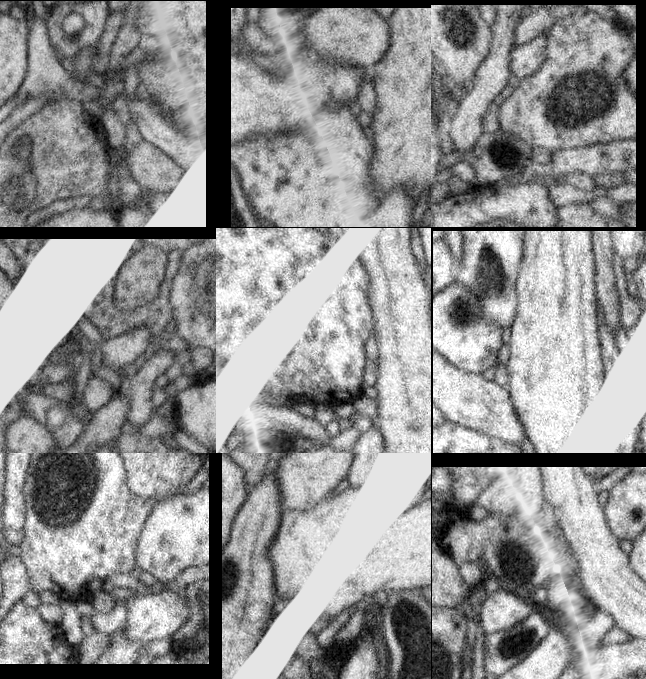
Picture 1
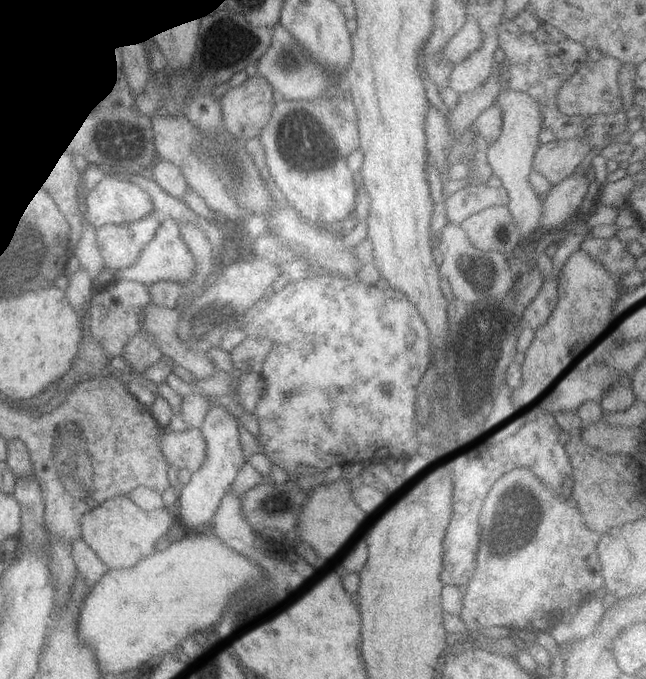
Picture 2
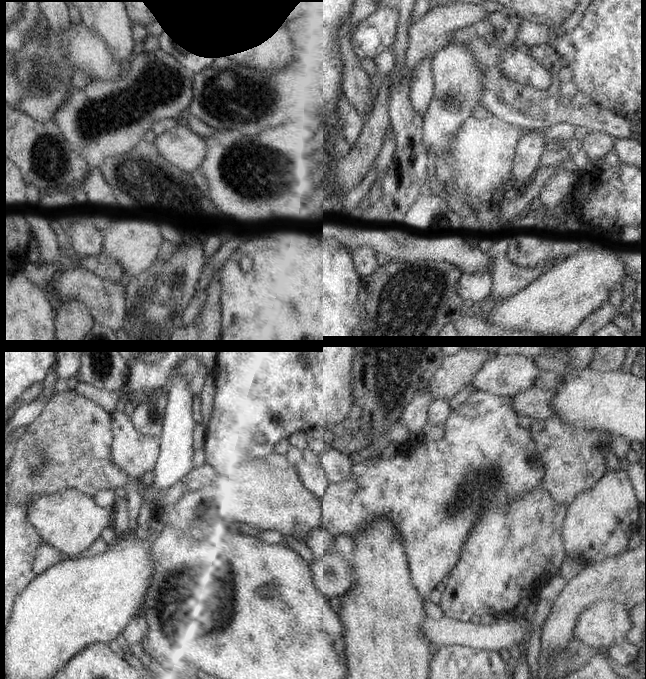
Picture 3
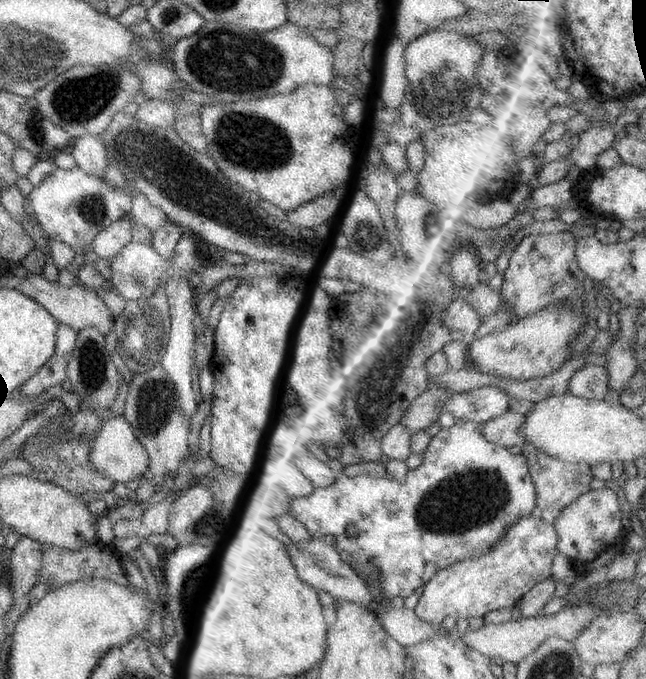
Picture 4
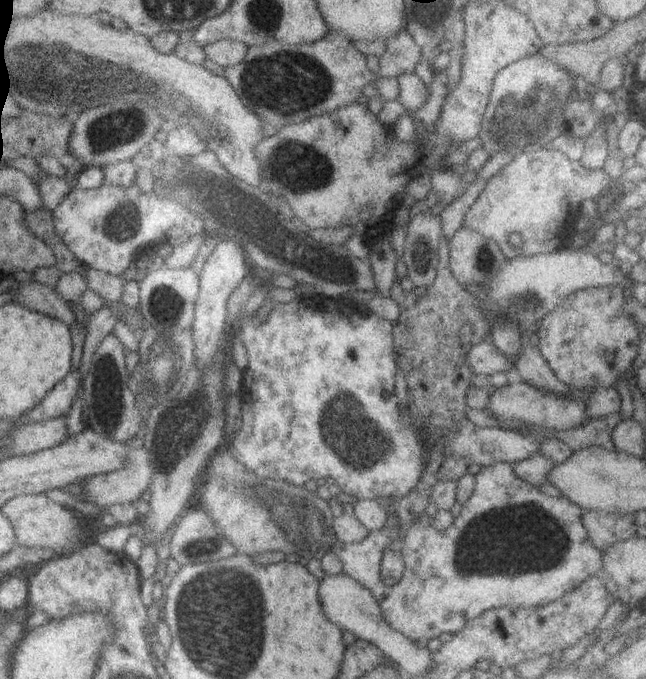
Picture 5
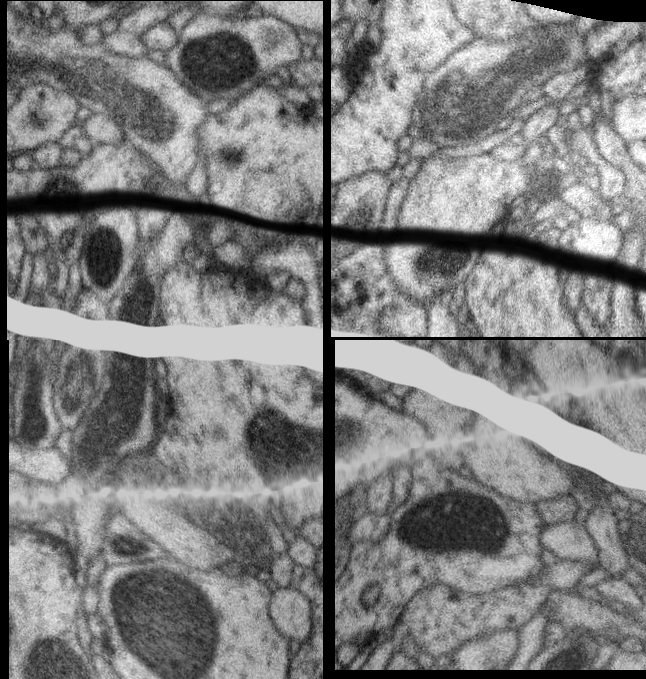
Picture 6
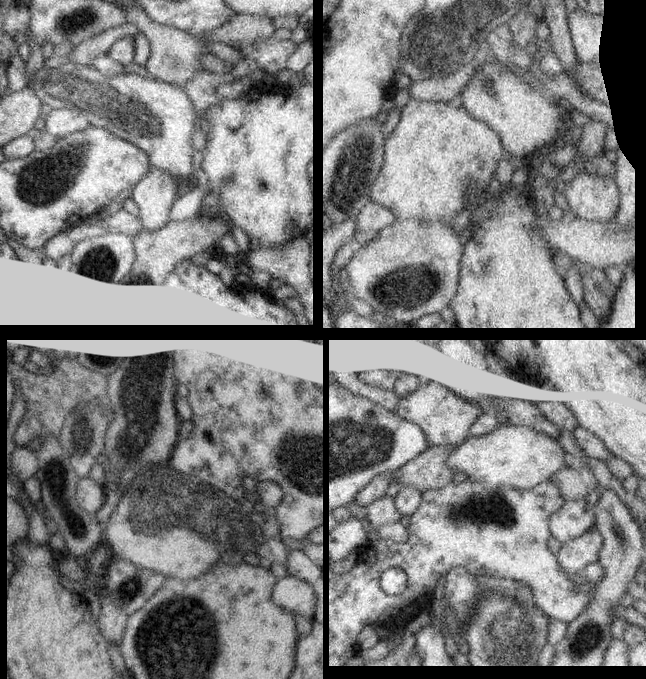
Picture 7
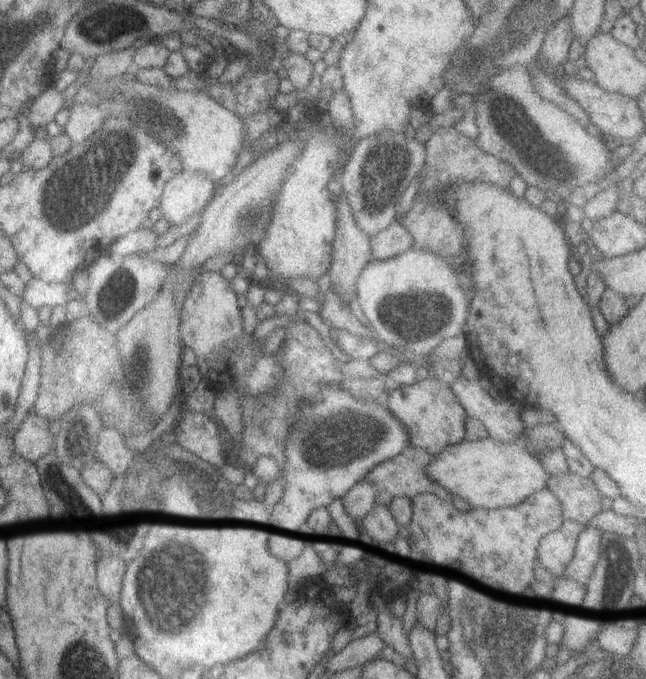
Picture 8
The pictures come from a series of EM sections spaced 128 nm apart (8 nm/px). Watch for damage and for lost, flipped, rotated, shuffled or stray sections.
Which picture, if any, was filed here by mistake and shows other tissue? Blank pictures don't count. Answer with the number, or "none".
none

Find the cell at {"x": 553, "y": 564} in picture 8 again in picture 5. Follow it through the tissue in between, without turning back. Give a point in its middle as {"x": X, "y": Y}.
{"x": 634, "y": 563}

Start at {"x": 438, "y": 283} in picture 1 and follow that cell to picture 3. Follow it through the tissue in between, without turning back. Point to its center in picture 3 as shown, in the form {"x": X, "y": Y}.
{"x": 181, "y": 148}

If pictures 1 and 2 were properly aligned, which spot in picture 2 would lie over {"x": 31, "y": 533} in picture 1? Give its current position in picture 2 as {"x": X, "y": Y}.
{"x": 479, "y": 570}

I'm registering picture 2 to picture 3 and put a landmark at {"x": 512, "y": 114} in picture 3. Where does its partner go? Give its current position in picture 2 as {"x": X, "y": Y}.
{"x": 582, "y": 136}

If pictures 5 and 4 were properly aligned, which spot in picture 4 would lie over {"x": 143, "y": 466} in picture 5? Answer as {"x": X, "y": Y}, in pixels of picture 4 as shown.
{"x": 125, "y": 443}

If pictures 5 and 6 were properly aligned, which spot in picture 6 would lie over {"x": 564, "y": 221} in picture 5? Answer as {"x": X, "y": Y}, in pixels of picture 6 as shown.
{"x": 491, "y": 219}

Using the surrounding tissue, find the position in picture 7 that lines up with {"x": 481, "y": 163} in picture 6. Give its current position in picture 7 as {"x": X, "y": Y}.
{"x": 459, "y": 109}

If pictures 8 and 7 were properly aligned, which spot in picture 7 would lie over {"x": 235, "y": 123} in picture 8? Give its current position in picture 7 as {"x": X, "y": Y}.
{"x": 207, "y": 114}

